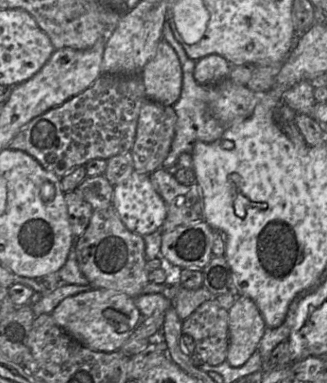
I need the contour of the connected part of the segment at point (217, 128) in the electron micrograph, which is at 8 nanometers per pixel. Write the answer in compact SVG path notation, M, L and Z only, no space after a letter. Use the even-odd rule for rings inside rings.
M169 22L163 24L163 37L175 50L178 55L182 68L182 90L173 109L177 116L175 135L172 141L171 149L163 162L162 168L169 168L177 164L178 157L182 153L191 153L195 142L212 143L219 140L227 129L209 111L209 93L213 85L201 85L194 78L194 68L196 61L188 57L183 46L176 40Z

